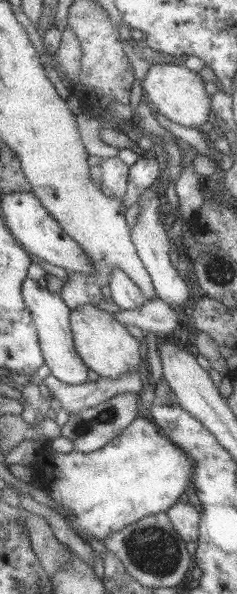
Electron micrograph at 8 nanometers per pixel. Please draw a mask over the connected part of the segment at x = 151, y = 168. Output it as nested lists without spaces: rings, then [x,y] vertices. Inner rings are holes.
[[[137,158],[137,161],[128,167],[127,196],[122,200],[124,209],[138,203],[140,195],[147,190],[157,179],[161,171],[160,159]]]

